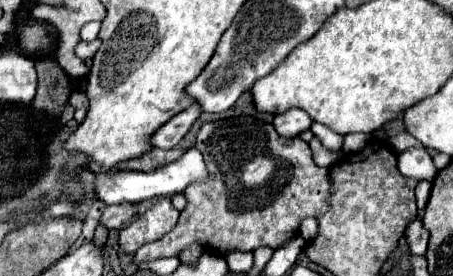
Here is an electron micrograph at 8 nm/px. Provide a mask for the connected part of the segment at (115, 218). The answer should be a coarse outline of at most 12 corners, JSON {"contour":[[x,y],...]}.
{"contour":[[106,206],[100,224],[108,230],[128,224],[136,206]]}

